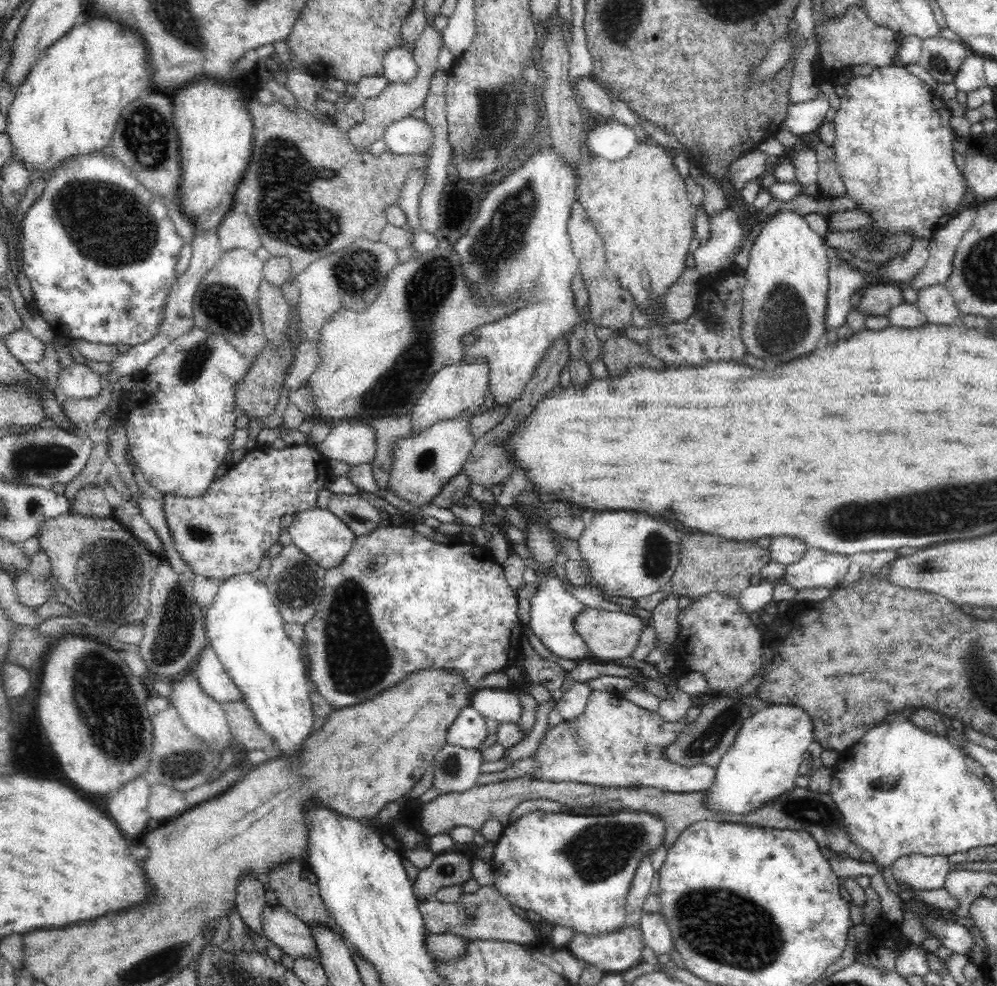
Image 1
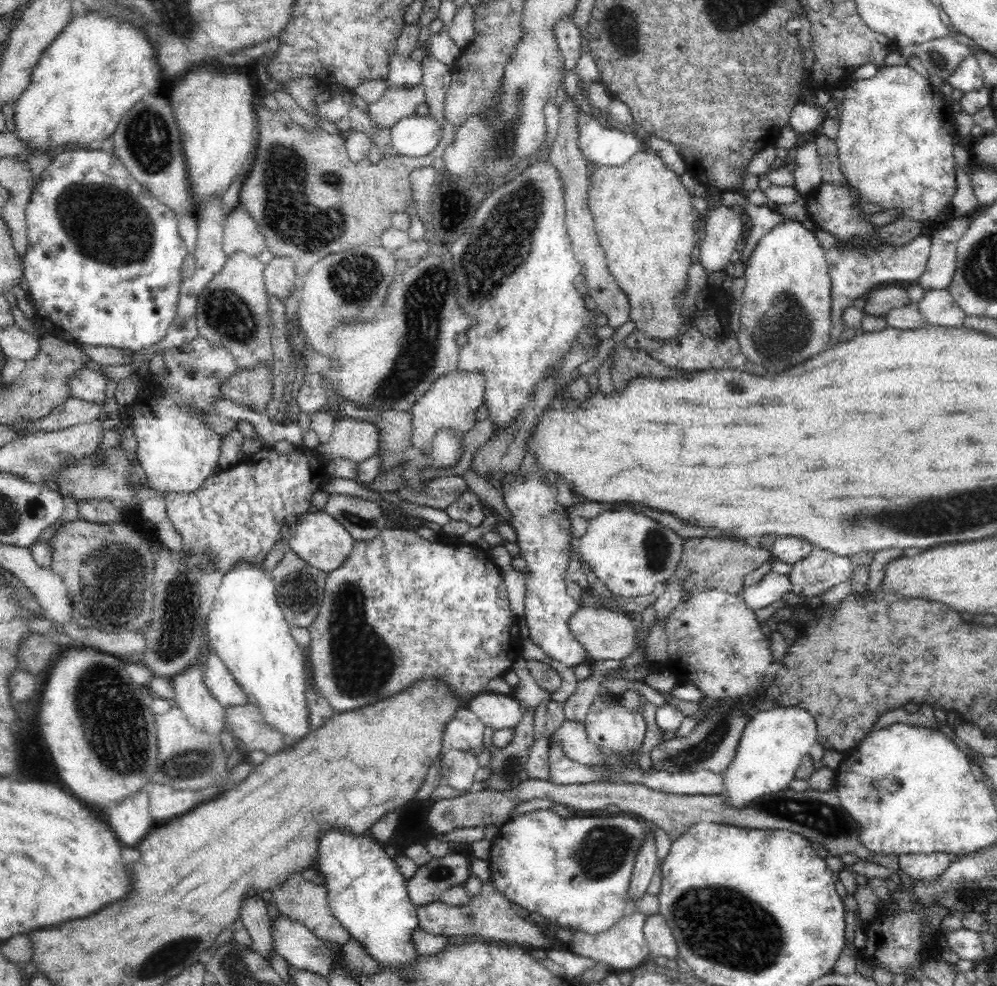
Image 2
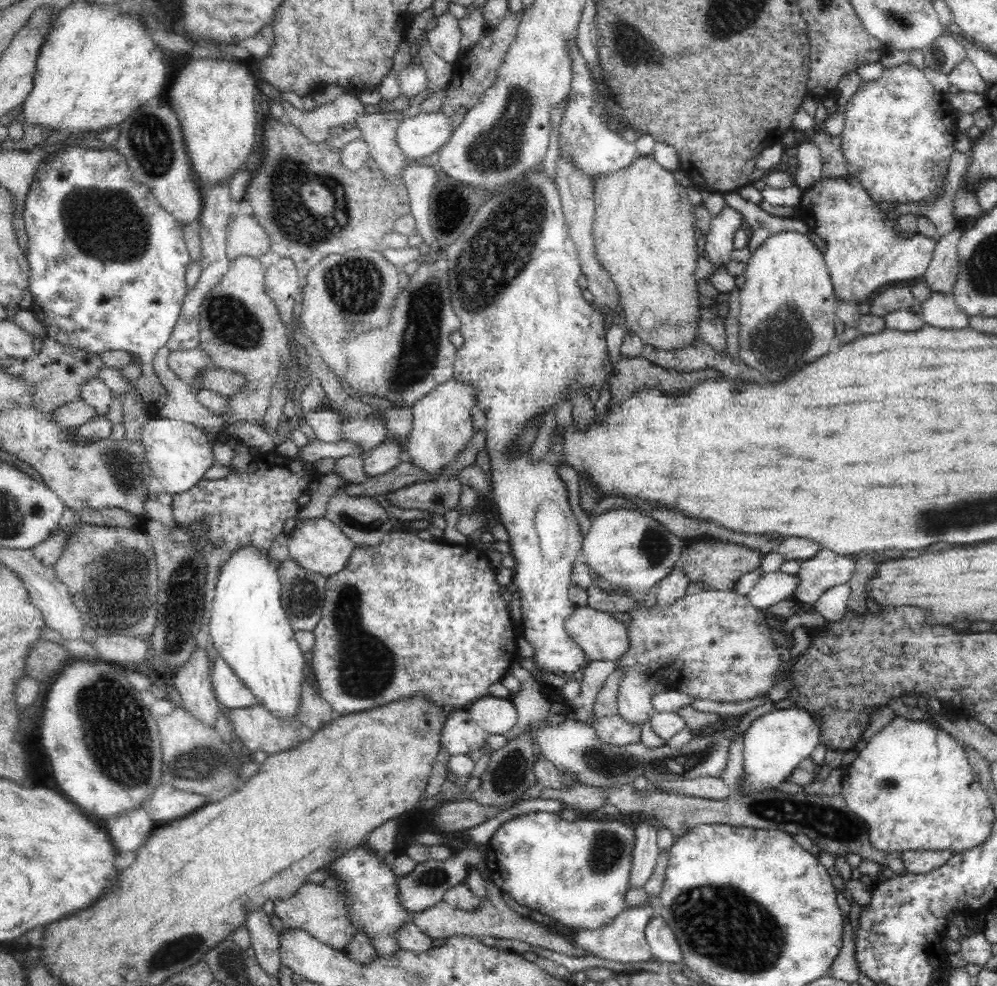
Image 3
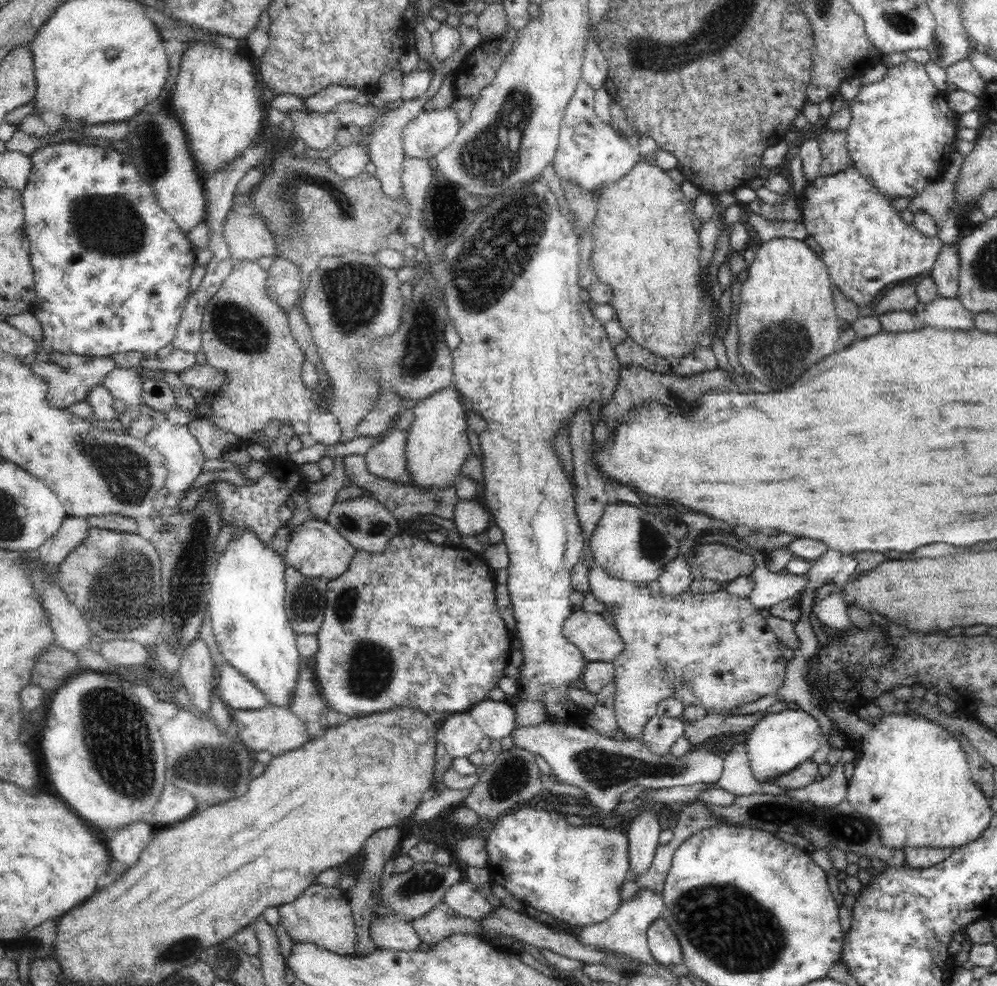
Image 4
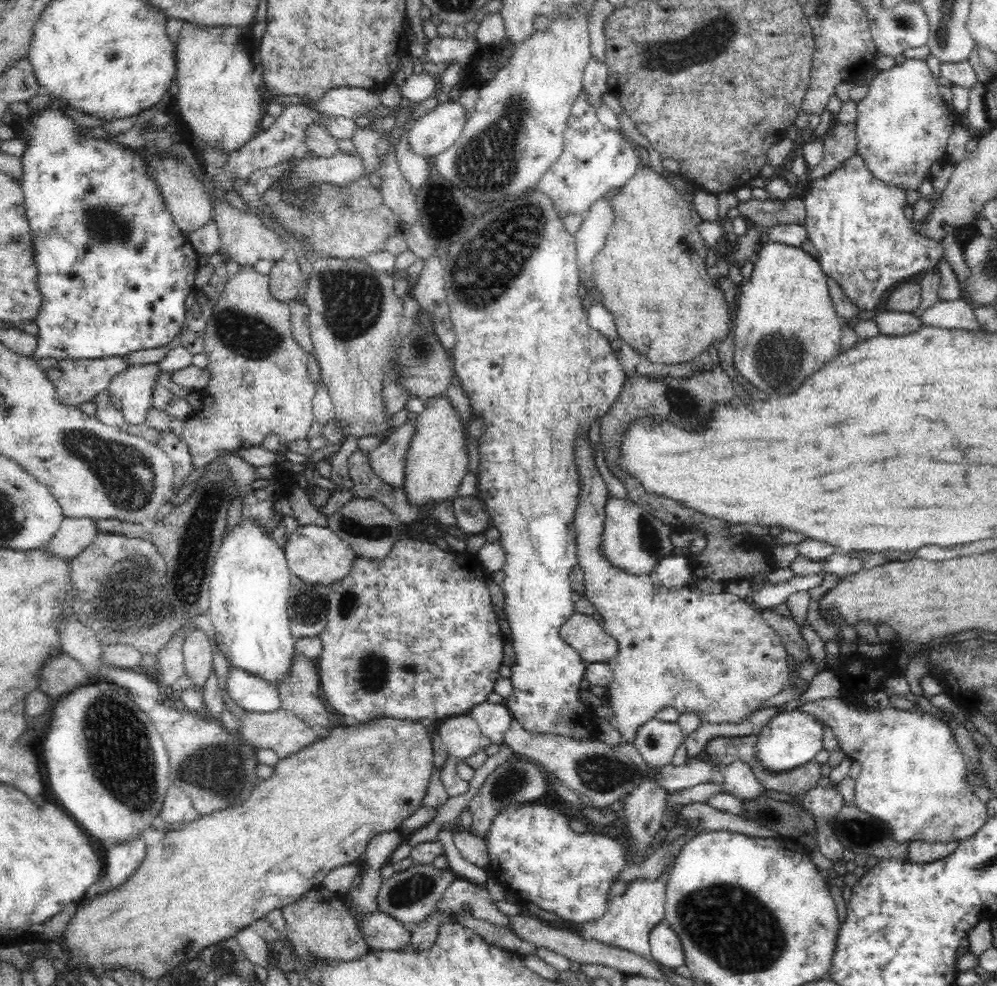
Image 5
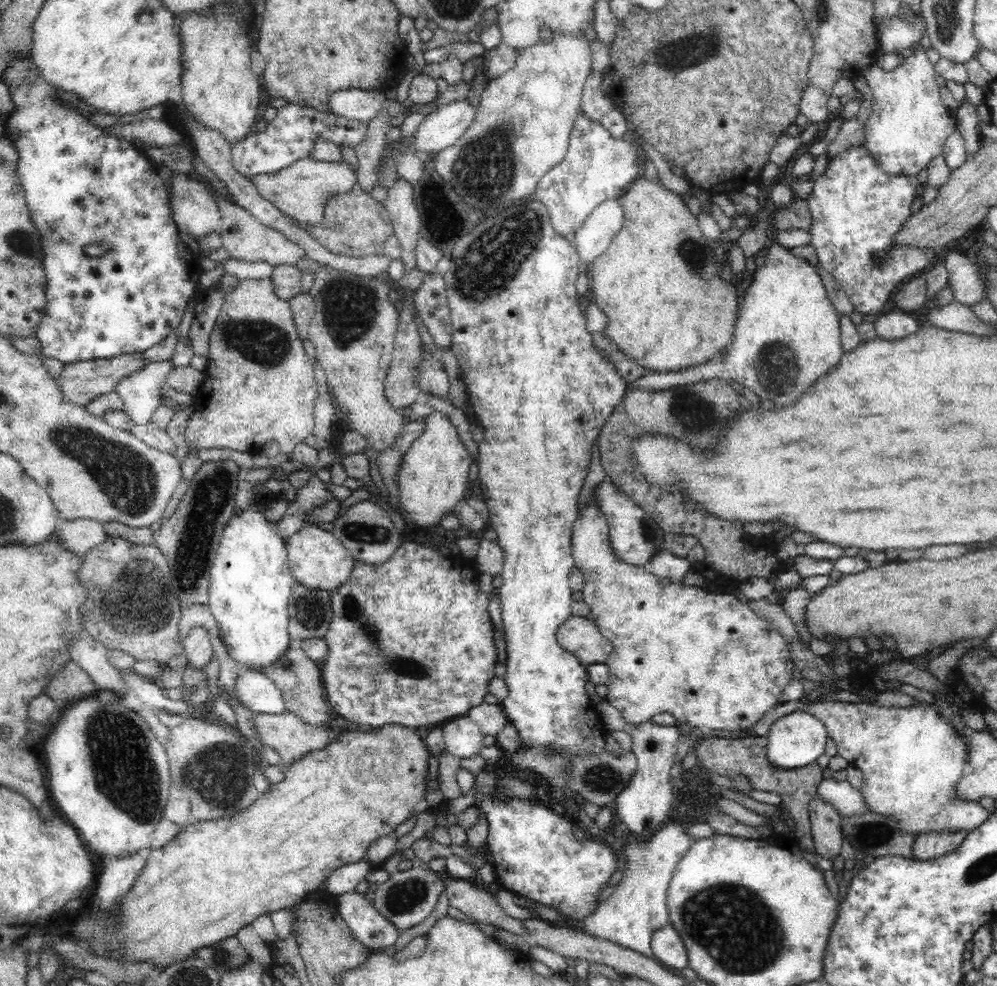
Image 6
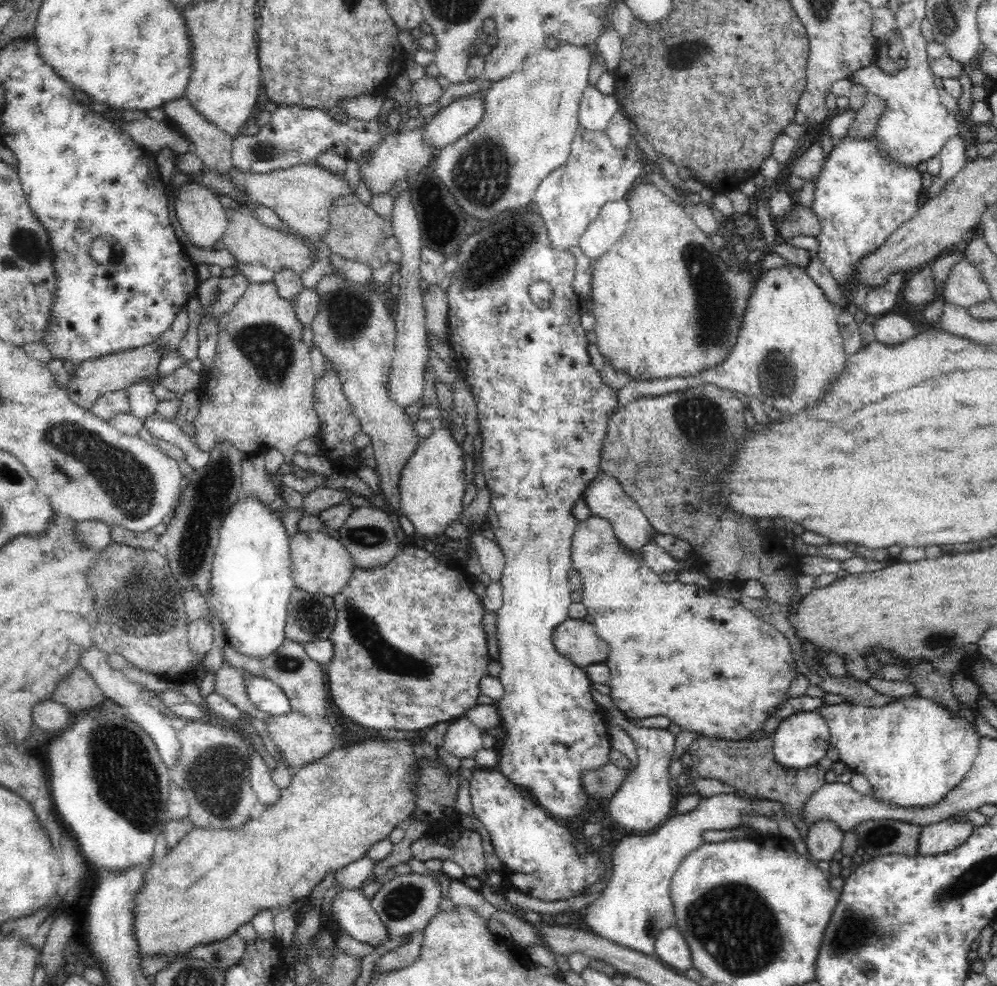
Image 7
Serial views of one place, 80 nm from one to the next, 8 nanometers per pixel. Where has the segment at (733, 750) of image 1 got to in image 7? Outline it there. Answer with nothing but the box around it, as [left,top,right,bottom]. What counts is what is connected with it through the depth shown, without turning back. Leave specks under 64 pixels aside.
[773,710,831,769]

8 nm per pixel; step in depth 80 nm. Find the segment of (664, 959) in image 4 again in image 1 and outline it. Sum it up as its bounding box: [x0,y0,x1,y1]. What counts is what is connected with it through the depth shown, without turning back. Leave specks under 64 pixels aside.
[640,913,675,957]

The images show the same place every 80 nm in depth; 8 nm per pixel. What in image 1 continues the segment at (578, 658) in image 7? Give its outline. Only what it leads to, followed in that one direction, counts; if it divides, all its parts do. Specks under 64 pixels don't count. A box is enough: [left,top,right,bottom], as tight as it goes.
[574,607,642,662]

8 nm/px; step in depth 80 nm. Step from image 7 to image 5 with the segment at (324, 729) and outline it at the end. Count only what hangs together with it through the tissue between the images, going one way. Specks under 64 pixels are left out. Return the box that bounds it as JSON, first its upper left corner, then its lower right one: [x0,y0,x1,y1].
[238,709,322,760]

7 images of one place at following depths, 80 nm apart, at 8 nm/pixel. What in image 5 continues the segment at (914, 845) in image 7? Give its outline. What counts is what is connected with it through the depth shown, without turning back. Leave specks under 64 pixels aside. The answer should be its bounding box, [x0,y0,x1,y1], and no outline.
[833,805,910,862]

